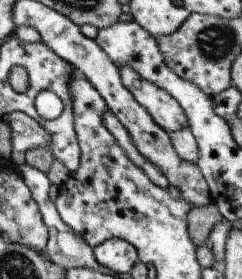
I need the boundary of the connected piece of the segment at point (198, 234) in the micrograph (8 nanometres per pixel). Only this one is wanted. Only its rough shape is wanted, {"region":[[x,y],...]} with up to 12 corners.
{"region":[[214,203],[192,207],[187,232],[197,248],[223,219]]}

